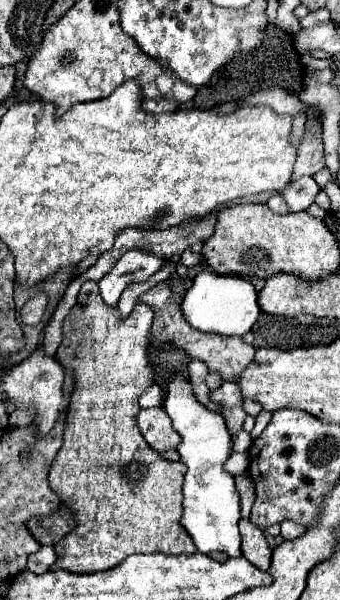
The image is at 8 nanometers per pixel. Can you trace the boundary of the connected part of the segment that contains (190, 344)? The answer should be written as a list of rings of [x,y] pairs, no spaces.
[[[166,281],[158,283],[156,287],[146,291],[138,299],[138,303],[146,303],[154,309],[154,323],[152,323],[150,339],[154,343],[174,341],[174,345],[178,345],[180,349],[186,349],[190,353],[190,357],[196,357],[196,359],[204,361],[210,371],[218,371],[224,381],[230,381],[234,375],[240,375],[248,367],[248,363],[252,361],[256,349],[252,345],[246,345],[240,337],[218,337],[216,333],[202,333],[202,331],[190,327],[182,317],[180,305],[176,305],[172,299],[174,299],[174,293],[170,291]]]

